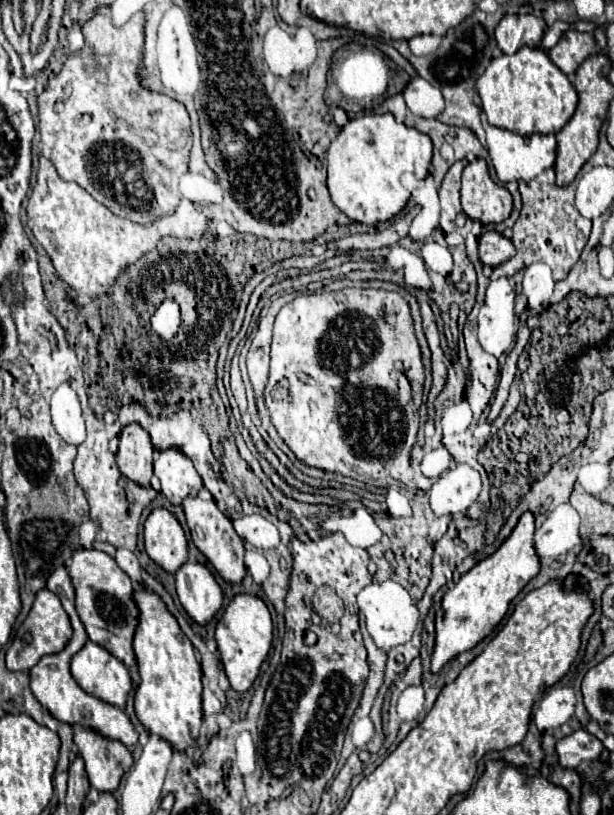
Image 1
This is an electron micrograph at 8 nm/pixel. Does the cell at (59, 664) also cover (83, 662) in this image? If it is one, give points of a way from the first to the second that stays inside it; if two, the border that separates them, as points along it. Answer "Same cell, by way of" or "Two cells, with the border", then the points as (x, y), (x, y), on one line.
Two cells, with the border (89, 640), (71, 660), (71, 674), (76, 683), (86, 693), (106, 703), (110, 703), (114, 707), (123, 709)

